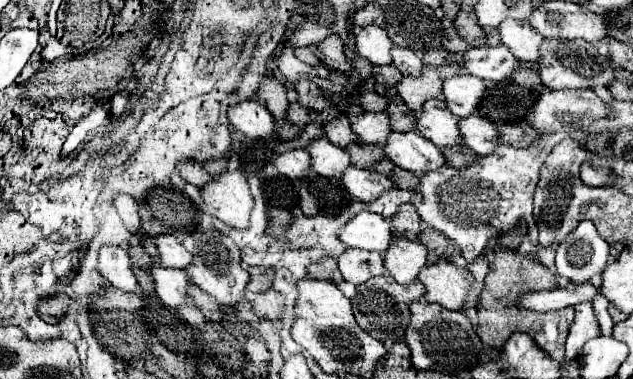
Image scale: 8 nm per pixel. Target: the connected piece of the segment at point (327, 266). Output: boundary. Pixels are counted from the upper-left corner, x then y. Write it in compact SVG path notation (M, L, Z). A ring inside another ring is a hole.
M332 257L324 259L322 263L308 265L308 275L310 275L312 279L328 279L328 281L334 281L334 283L340 283L340 281L342 281L342 275L340 275L340 271L338 271L336 259L332 259Z

